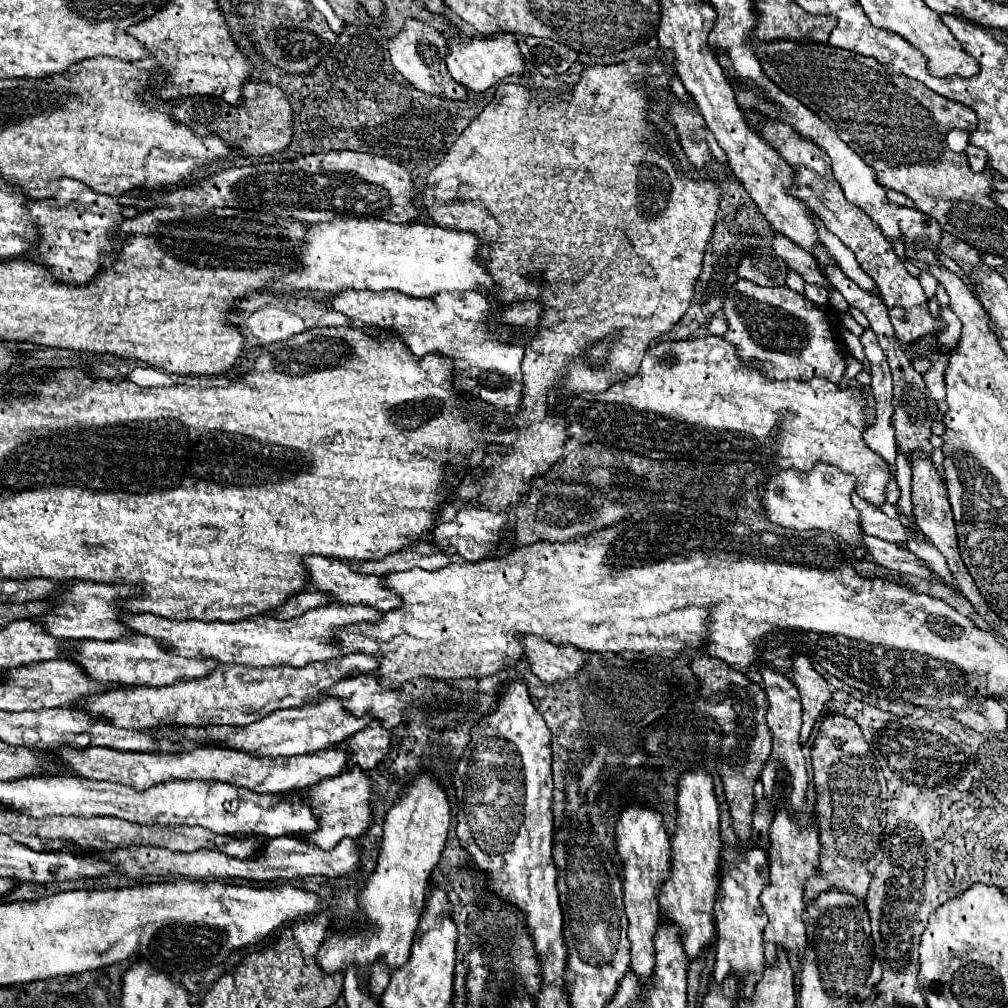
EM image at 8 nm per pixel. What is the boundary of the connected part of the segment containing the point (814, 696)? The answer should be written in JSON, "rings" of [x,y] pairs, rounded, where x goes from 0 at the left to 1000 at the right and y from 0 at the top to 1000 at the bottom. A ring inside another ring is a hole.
{"rings":[[[788,651],[788,679],[798,700],[798,718],[794,730],[796,738],[800,738],[812,710],[819,704],[821,698],[825,698],[825,687],[821,683],[821,677],[806,663],[800,651]]]}

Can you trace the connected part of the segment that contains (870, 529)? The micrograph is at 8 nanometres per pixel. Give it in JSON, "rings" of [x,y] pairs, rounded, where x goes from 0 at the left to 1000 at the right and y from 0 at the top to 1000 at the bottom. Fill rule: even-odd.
{"rings":[[[849,490],[845,492],[845,496],[847,496],[847,502],[855,508],[855,526],[859,530],[871,532],[879,538],[887,538],[891,542],[901,542],[901,536],[911,530],[903,524],[897,524],[891,516],[883,516],[873,504],[859,500],[859,496],[851,494]]]}

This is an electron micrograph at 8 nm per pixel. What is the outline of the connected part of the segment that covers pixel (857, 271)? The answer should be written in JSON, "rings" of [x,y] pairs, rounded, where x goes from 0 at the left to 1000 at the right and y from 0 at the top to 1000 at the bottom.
{"rings":[[[810,218],[810,226],[812,226],[812,230],[813,230],[813,240],[815,240],[815,242],[823,248],[823,252],[829,256],[829,260],[831,260],[833,266],[835,266],[835,270],[837,270],[839,274],[843,274],[843,278],[847,278],[853,286],[871,292],[867,278],[853,266],[853,262],[849,260],[847,250],[841,248],[827,232],[823,232],[823,228],[819,228],[817,222],[812,222],[812,218]]]}

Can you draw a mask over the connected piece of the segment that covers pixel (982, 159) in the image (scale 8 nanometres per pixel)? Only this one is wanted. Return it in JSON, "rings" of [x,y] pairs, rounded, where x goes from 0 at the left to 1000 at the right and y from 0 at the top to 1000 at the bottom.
{"rings":[[[960,145],[958,153],[960,153],[960,163],[962,163],[964,171],[974,171],[978,167],[978,151],[974,151],[972,147]]]}

